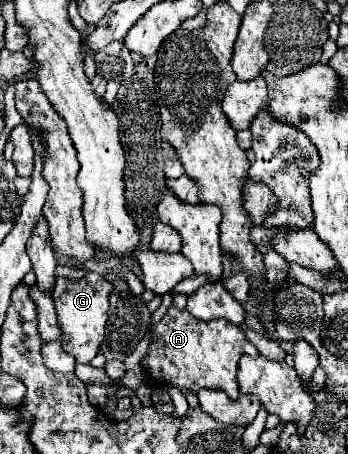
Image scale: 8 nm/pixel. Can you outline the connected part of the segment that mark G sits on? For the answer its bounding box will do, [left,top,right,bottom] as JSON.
[53,272,113,364]

